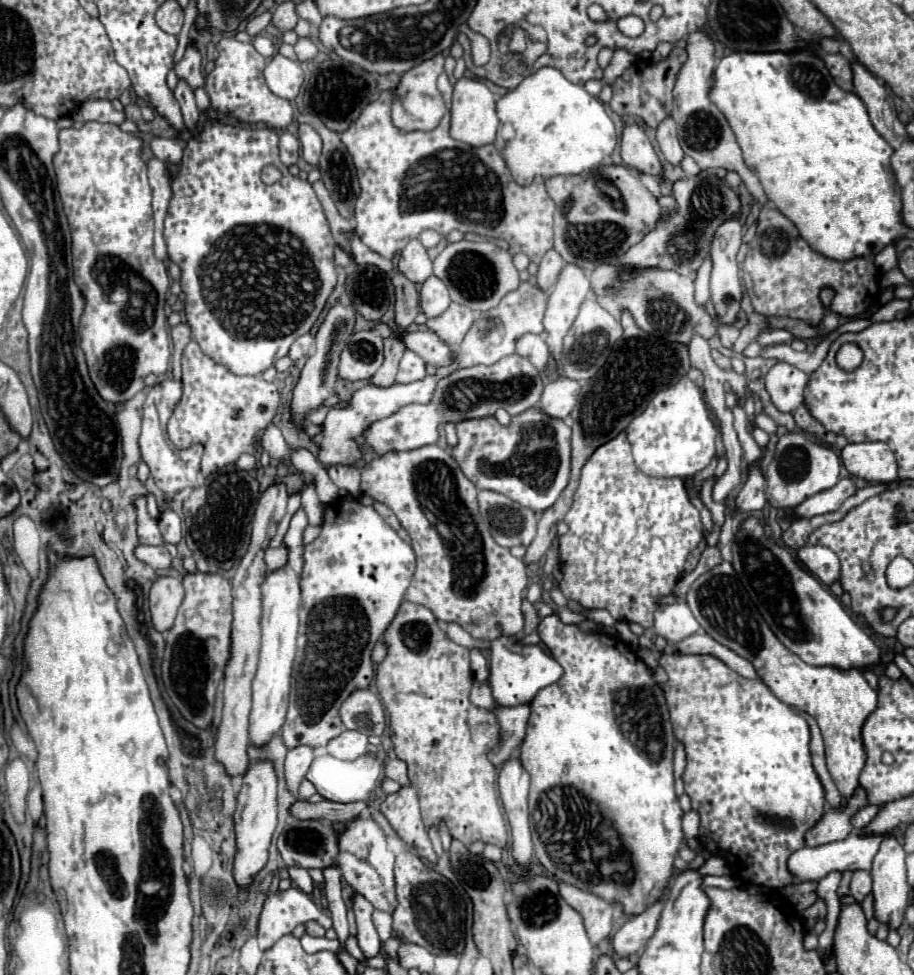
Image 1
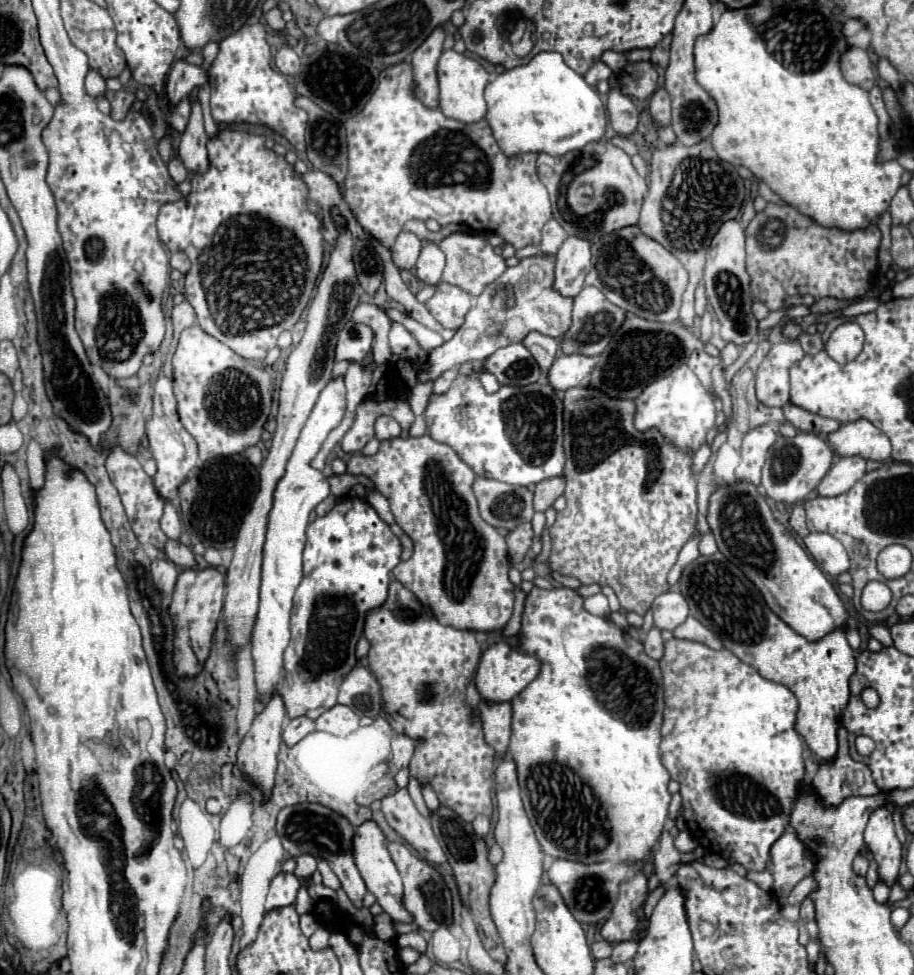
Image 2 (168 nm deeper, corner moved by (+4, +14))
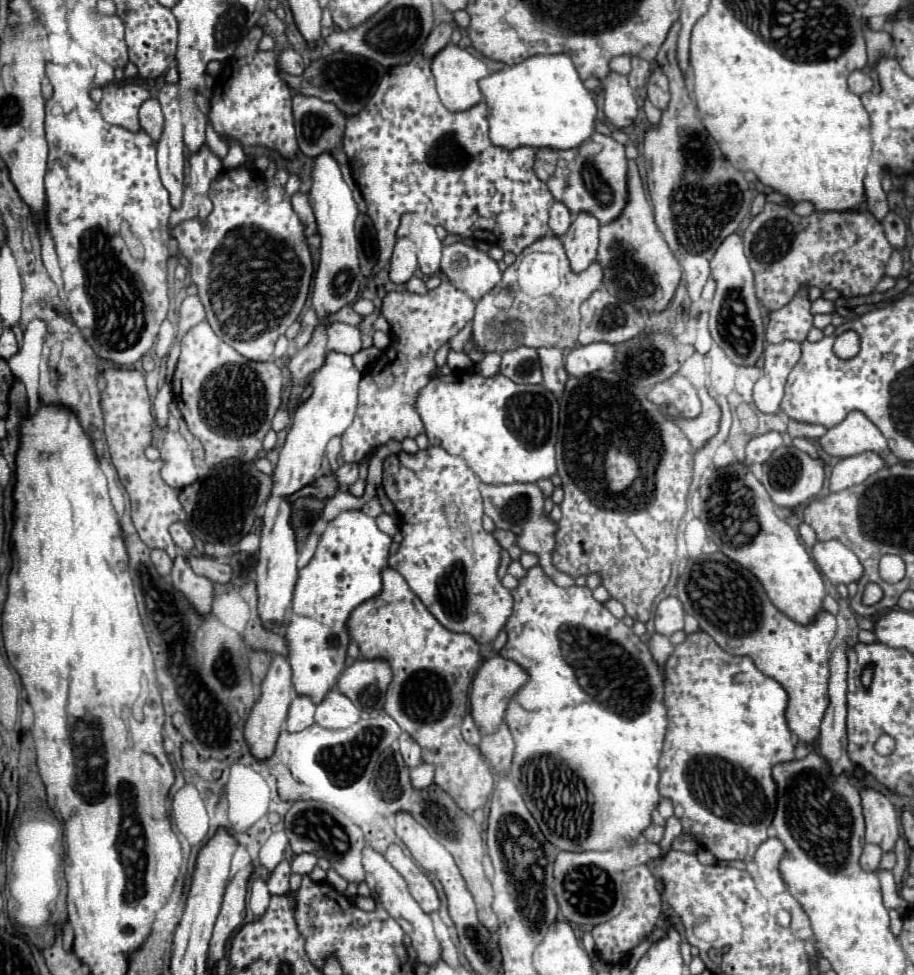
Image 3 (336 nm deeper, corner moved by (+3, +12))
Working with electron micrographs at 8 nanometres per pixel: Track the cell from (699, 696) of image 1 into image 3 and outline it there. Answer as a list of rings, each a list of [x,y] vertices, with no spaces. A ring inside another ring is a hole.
[[[698,630],[686,638],[686,642],[678,644],[674,648],[674,654],[666,662],[666,696],[664,704],[668,708],[668,730],[664,738],[664,748],[660,756],[660,782],[658,782],[658,792],[662,798],[670,798],[674,804],[674,816],[682,822],[684,834],[696,838],[704,848],[708,848],[718,860],[744,860],[750,862],[754,858],[754,850],[768,838],[766,828],[772,822],[774,810],[776,810],[776,786],[772,780],[772,766],[778,762],[788,762],[794,760],[794,744],[790,740],[790,730],[784,718],[784,710],[788,704],[788,696],[784,688],[774,680],[764,676],[754,662],[748,656],[732,656],[724,652],[710,634],[704,630]]]

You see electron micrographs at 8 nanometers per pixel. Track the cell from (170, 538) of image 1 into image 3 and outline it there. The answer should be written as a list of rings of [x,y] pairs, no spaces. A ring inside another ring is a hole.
[[[176,522],[174,526],[170,526],[170,534],[172,534],[176,546],[182,552],[190,552],[194,548],[194,538],[192,538],[192,534],[186,530],[186,526],[182,522]]]

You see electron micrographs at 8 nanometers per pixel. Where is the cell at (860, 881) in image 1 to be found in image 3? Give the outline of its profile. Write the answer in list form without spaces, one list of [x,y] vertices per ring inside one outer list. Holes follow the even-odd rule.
[[[866,844],[862,858],[860,858],[860,864],[864,870],[878,870],[880,858],[882,858],[882,848],[874,846],[874,844]]]

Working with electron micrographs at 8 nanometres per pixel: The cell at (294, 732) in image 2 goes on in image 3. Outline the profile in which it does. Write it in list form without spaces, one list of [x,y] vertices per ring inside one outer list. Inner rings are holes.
[[[296,696],[290,704],[288,718],[286,718],[286,730],[288,732],[300,732],[314,724],[314,710],[316,704],[310,700],[310,696]]]

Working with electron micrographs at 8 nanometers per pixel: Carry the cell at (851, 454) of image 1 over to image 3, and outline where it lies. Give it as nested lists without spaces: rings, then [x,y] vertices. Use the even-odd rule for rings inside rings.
[[[858,410],[850,412],[844,422],[830,428],[818,442],[826,454],[836,458],[856,456],[866,450],[884,452],[888,448],[882,432]]]

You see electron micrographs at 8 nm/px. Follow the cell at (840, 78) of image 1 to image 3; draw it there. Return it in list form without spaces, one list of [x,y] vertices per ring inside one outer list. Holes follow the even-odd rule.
[[[856,70],[856,72],[852,72],[852,74],[848,76],[848,88],[850,88],[854,94],[862,96],[864,92],[872,90],[872,78],[870,78],[866,72]]]

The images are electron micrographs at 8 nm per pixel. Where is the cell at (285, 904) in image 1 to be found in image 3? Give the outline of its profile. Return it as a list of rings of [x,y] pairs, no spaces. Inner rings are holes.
[[[282,860],[274,870],[272,870],[272,874],[270,874],[270,878],[268,878],[268,890],[270,890],[270,894],[286,894],[288,890],[290,890],[290,886],[288,886],[288,878],[290,878],[290,862],[288,860]]]

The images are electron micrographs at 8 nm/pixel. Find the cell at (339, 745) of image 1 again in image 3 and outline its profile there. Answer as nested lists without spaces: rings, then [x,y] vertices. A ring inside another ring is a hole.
[[[332,688],[316,706],[314,720],[324,728],[350,728],[360,720],[360,710],[338,688]]]

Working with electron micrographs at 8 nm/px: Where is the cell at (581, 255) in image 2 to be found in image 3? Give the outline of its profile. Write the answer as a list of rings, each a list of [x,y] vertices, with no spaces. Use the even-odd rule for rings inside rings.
[[[578,212],[572,218],[570,230],[562,236],[572,270],[582,272],[586,270],[586,266],[590,266],[590,262],[596,260],[598,230],[600,224],[590,212]]]

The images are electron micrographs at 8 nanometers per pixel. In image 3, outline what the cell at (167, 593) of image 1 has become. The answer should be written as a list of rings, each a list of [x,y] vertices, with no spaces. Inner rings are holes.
[[[154,548],[152,550],[152,562],[154,562],[154,566],[156,566],[156,570],[158,570],[160,576],[170,574],[170,570],[172,570],[172,558],[164,550]]]

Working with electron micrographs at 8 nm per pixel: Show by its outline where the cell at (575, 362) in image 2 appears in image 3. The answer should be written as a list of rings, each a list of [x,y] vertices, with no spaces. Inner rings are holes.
[[[592,342],[588,346],[580,346],[568,352],[566,370],[570,376],[582,378],[582,374],[592,374],[594,370],[604,370],[614,364],[618,352],[618,344],[608,342]]]

